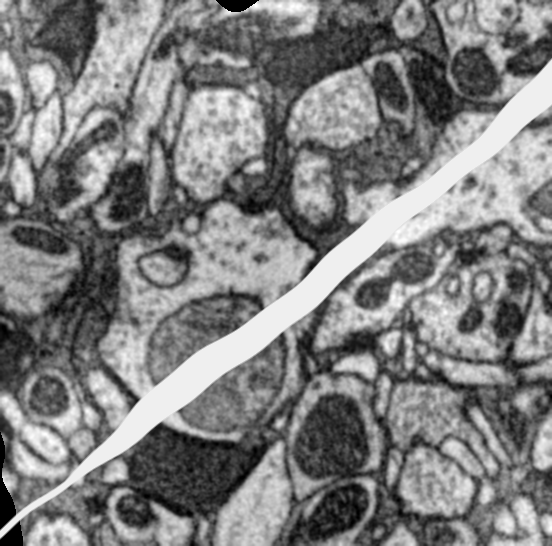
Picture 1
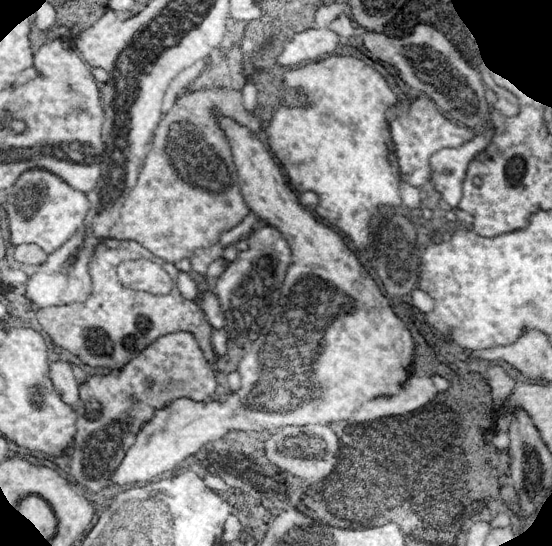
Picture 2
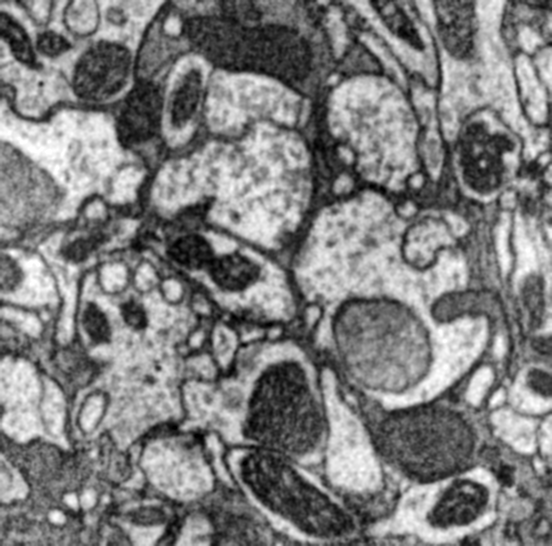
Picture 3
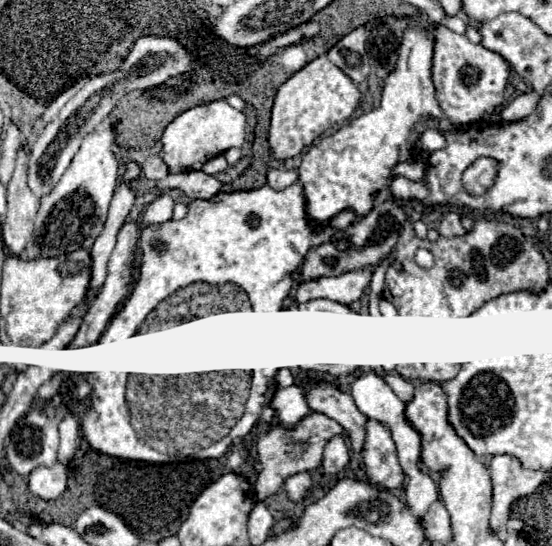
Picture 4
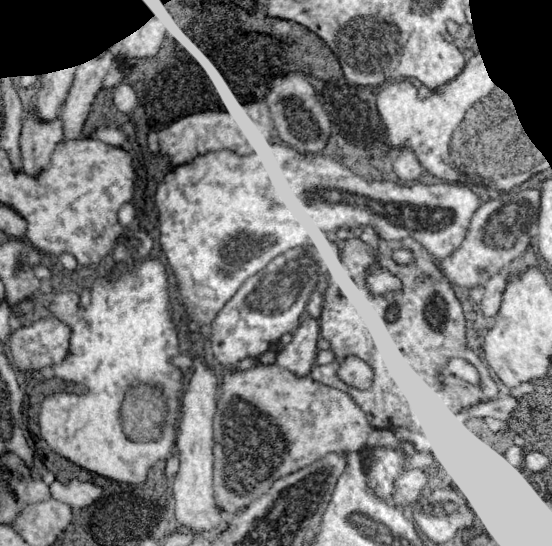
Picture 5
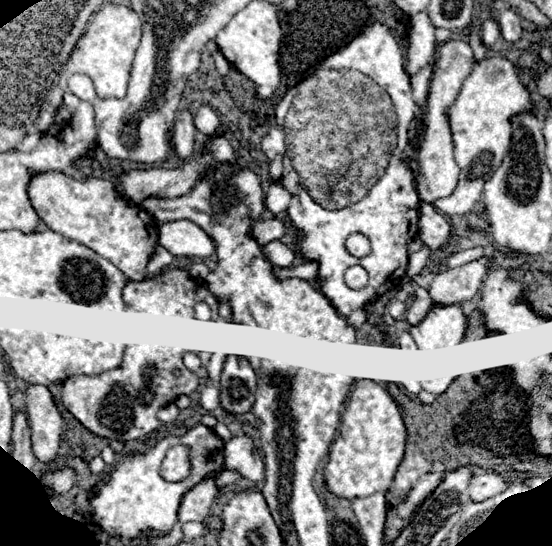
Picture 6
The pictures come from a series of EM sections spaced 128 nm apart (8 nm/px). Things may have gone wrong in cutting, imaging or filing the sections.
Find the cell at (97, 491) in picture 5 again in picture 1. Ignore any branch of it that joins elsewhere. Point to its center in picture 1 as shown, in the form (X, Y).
(93, 417)

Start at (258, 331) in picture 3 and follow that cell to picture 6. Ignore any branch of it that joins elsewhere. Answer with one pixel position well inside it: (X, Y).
(221, 150)

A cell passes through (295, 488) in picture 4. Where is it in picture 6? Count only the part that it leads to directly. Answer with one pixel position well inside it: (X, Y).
(206, 120)

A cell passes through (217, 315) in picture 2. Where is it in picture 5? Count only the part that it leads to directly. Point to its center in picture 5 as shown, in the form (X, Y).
(300, 356)

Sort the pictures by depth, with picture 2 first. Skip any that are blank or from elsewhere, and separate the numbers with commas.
2, 5, 3, 1, 4, 6

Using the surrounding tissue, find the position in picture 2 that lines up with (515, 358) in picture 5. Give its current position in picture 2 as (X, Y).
(17, 350)

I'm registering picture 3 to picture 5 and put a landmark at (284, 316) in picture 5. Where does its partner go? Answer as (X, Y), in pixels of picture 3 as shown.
(230, 295)

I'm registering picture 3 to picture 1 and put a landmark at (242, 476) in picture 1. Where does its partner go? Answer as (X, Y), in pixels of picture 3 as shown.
(370, 447)

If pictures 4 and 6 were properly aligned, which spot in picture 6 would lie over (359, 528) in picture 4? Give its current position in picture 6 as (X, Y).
(121, 96)

